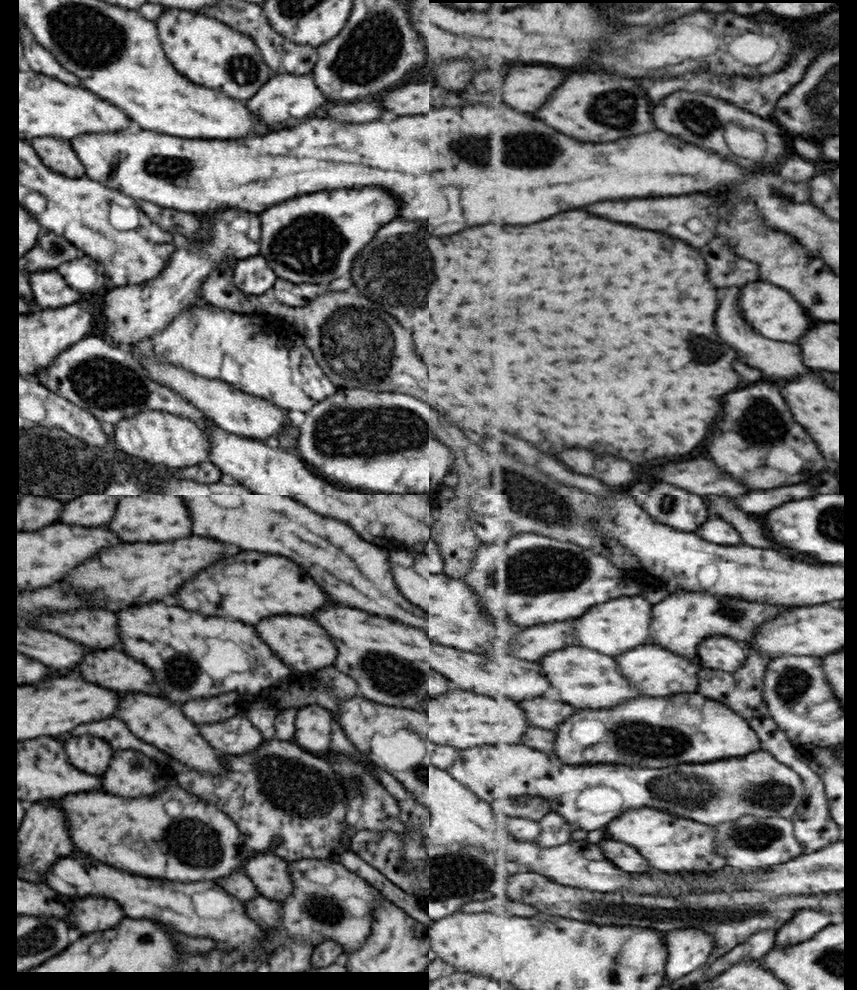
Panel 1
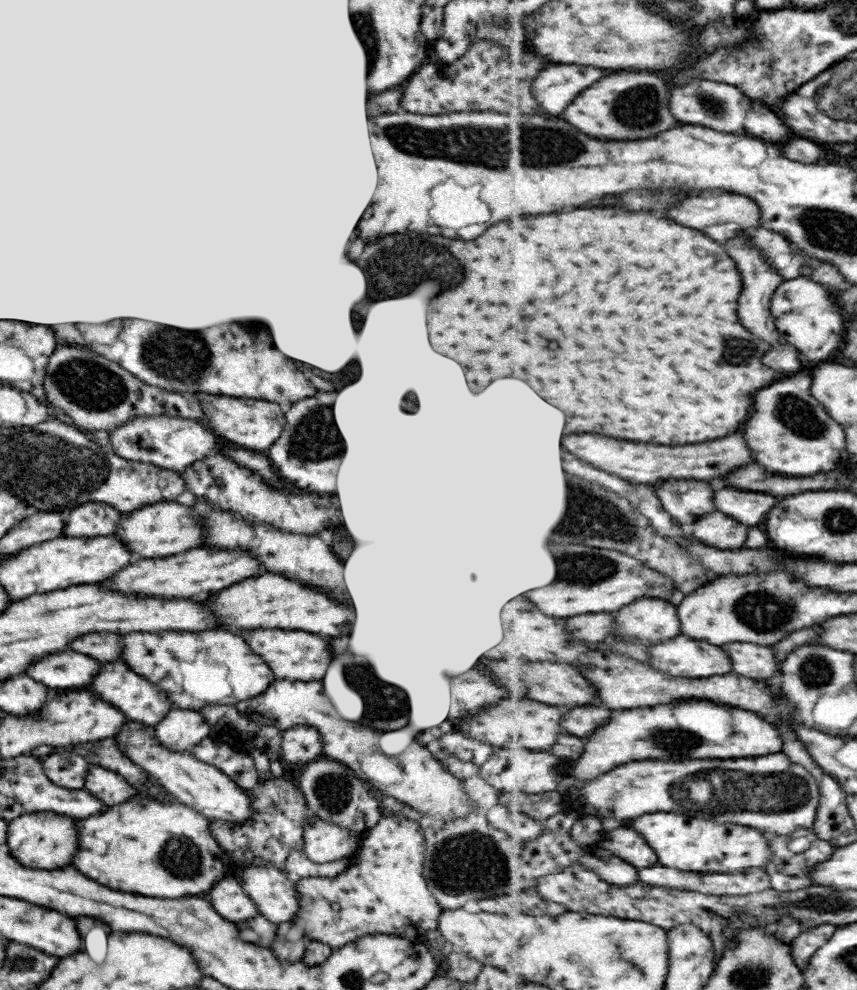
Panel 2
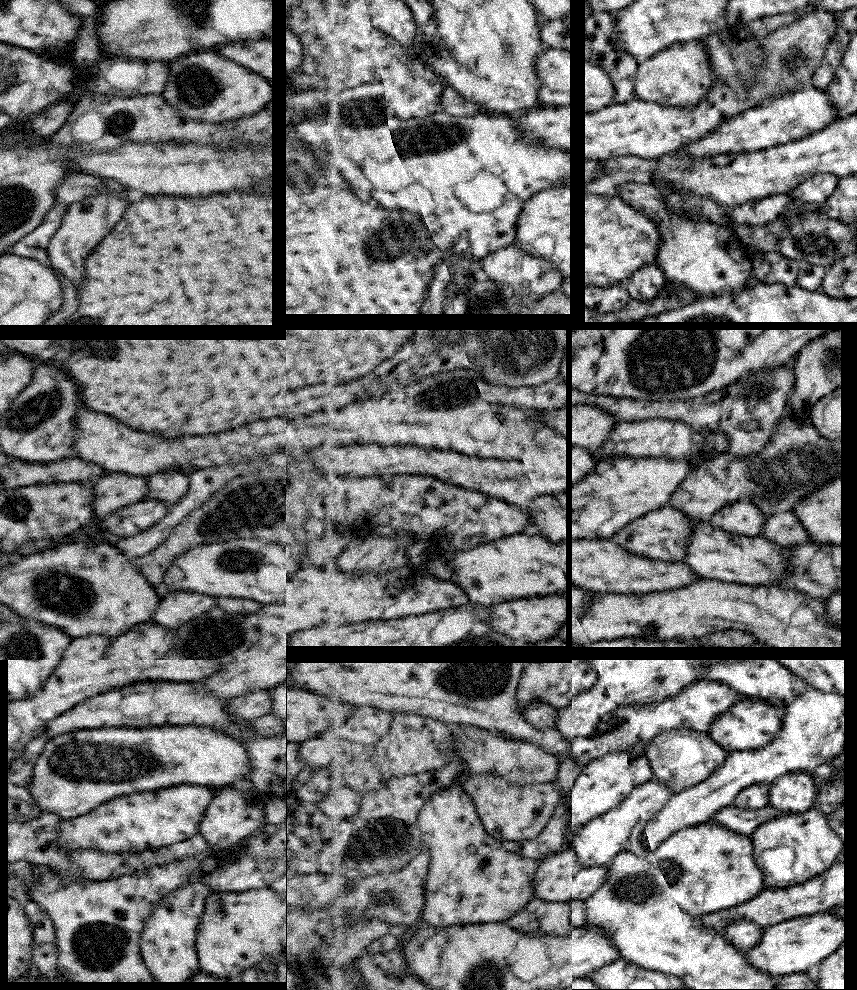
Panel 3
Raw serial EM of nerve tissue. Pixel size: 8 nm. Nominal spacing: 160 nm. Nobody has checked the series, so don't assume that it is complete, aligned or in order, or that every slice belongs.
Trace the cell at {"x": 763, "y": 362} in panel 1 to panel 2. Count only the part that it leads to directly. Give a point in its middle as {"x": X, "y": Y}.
{"x": 761, "y": 279}

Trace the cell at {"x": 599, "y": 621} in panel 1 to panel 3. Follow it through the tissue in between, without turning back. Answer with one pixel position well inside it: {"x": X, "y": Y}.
{"x": 175, "y": 608}

